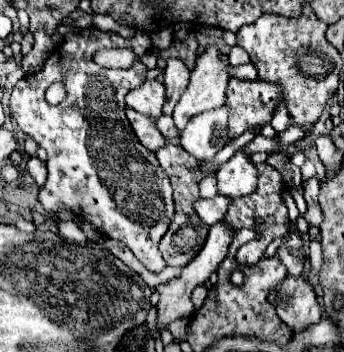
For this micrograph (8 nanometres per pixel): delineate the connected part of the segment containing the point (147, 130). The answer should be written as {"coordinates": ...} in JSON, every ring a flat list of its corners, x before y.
{"coordinates":[[127,108,127,118,129,118,131,128,133,128,135,136,139,138,139,142,145,148,149,148,151,152,157,152,159,148,163,148,163,144,167,144,167,140,163,140,163,136,155,128,153,120,147,120,147,116,135,112,133,108]]}

